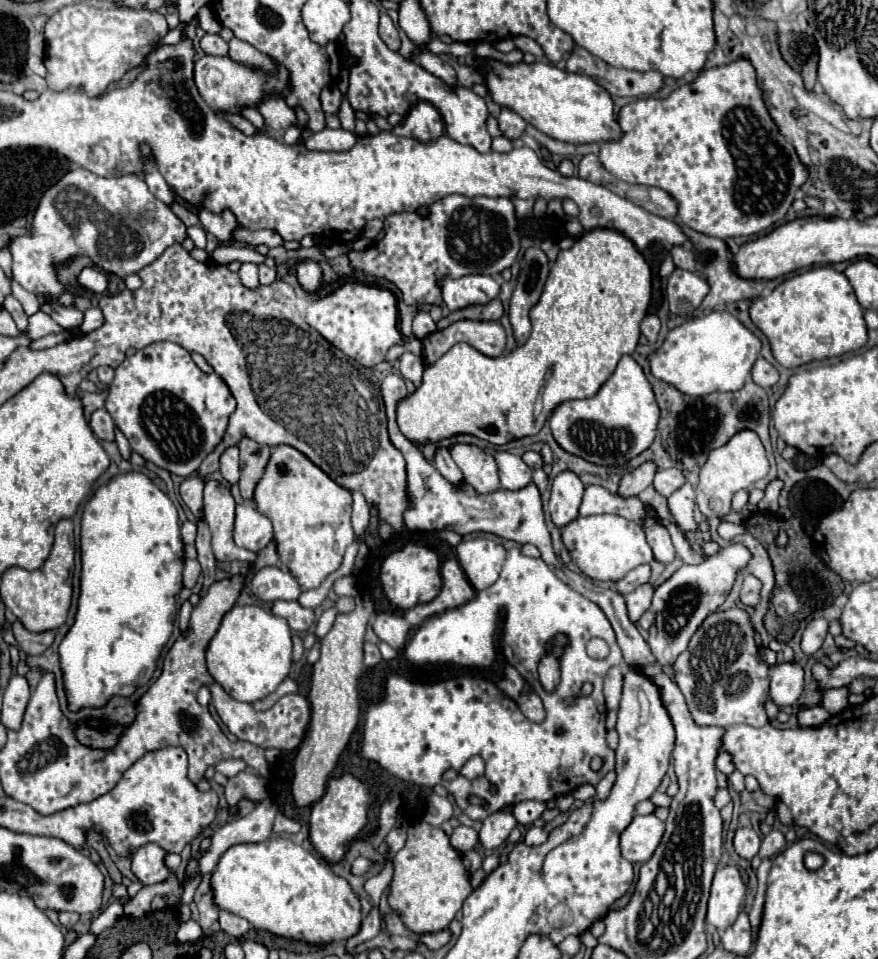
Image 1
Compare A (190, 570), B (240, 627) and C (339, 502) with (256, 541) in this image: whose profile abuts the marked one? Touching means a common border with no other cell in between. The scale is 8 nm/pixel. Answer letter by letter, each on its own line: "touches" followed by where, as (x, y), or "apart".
A: apart
B: apart
C: touches (265, 516)

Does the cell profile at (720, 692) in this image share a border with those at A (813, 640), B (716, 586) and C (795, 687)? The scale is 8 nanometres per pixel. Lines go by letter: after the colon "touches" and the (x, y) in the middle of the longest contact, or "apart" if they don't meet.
A: apart
B: touches (693, 635)
C: touches (769, 683)

